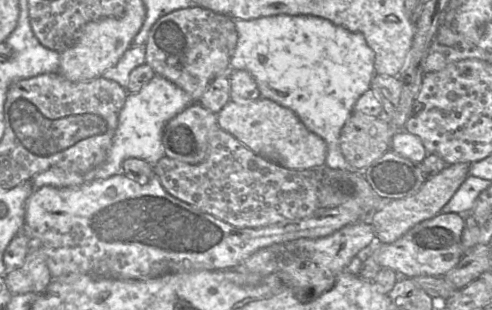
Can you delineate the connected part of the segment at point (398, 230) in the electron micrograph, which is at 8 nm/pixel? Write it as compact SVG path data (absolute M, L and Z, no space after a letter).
M456 163L447 165L438 174L428 178L414 195L388 201L380 210L373 212L367 219L361 221L368 221L372 224L376 242L382 244L395 242L418 223L431 219L440 213L441 209L448 203L469 175L470 164Z

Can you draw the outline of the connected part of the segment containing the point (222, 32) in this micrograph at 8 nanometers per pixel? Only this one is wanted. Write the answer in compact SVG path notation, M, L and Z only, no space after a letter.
M200 6L175 10L158 19L150 29L145 43L145 63L156 75L183 89L192 102L199 102L215 78L225 74L230 76L230 60L237 39L234 21L226 15Z

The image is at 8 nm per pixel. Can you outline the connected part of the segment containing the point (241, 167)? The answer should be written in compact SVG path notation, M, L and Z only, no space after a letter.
M219 127L201 163L189 164L164 156L153 168L168 193L236 227L264 227L309 216L319 209L319 183L324 170L280 166L255 154Z

